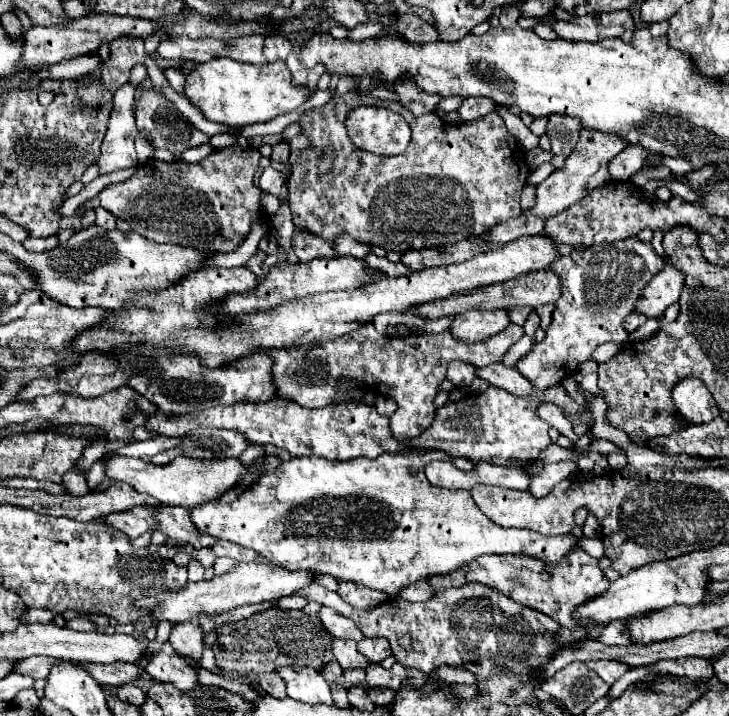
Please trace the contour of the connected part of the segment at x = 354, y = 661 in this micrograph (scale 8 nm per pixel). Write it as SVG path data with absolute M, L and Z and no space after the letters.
M334 640L334 656L336 662L346 670L346 668L368 668L372 666L372 662L368 658L364 658L358 650L356 650L356 642L354 640Z

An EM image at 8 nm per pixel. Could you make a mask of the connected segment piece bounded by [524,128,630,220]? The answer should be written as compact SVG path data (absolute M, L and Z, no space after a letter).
M584 128L580 134L580 144L576 144L576 152L566 158L566 164L562 170L554 170L538 188L536 188L536 206L532 210L526 210L524 214L540 216L540 218L550 218L560 214L564 208L576 204L576 200L582 200L588 192L594 188L600 188L600 184L610 182L610 172L608 164L610 160L622 152L630 142L624 136L612 134L612 132L600 132L594 128Z

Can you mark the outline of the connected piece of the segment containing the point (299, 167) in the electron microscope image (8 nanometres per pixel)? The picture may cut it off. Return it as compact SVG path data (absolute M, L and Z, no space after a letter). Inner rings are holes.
M348 92L334 94L330 102L322 108L304 112L300 124L302 132L312 140L312 144L310 148L290 156L292 172L288 178L288 202L292 208L294 224L326 240L334 242L338 234L346 230L354 240L362 244L380 246L394 252L406 252L410 248L438 248L440 244L460 242L470 234L480 236L492 226L502 224L510 218L518 218L522 214L520 192L526 184L528 166L522 152L518 150L518 142L508 132L504 120L496 112L474 122L450 124L438 116L416 118L398 102L384 102L356 92ZM360 104L390 108L406 118L412 128L412 140L404 154L388 158L376 156L372 152L356 148L352 140L348 140L344 122L348 114Z

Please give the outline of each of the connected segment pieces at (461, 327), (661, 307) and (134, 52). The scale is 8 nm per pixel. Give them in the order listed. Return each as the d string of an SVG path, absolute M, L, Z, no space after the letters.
M484 310L484 312L464 312L464 316L456 316L448 326L448 332L466 344L486 340L502 332L508 326L508 312L504 310Z
M666 264L648 286L640 292L634 312L644 314L648 318L658 318L670 304L678 302L680 292L684 288L684 276L672 264Z
M116 40L110 44L110 56L102 64L102 78L108 90L116 92L118 86L126 84L130 78L130 68L144 62L144 42L142 40Z

